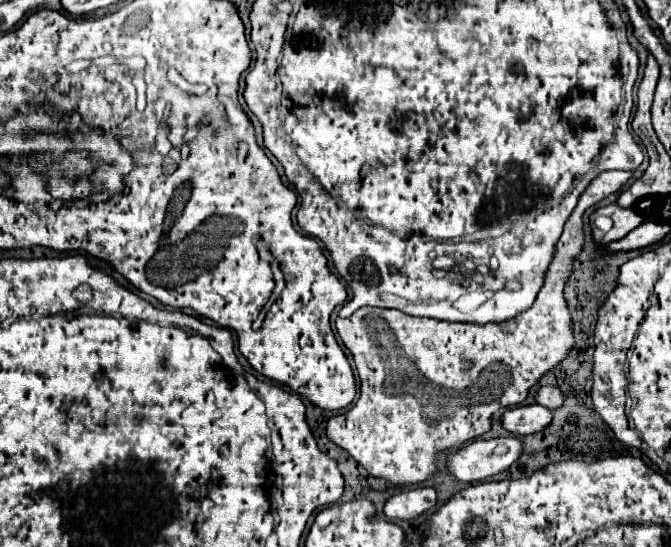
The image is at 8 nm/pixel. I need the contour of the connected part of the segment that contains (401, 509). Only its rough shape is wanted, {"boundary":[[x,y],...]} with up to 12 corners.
{"boundary":[[418,486],[390,496],[384,514],[412,520],[436,504],[436,490]]}

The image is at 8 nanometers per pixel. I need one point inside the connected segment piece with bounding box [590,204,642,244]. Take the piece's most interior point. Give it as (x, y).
(624, 219)

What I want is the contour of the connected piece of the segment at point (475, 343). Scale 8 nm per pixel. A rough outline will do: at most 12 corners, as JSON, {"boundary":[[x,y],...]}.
{"boundary":[[586,208],[564,224],[532,308],[476,326],[358,308],[336,330],[360,398],[328,438],[412,486],[438,450],[574,346],[562,290]]}

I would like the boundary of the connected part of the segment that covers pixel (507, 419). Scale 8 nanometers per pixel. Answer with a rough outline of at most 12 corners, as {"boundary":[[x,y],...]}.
{"boundary":[[540,404],[516,406],[500,424],[524,436],[546,428],[552,412]]}

